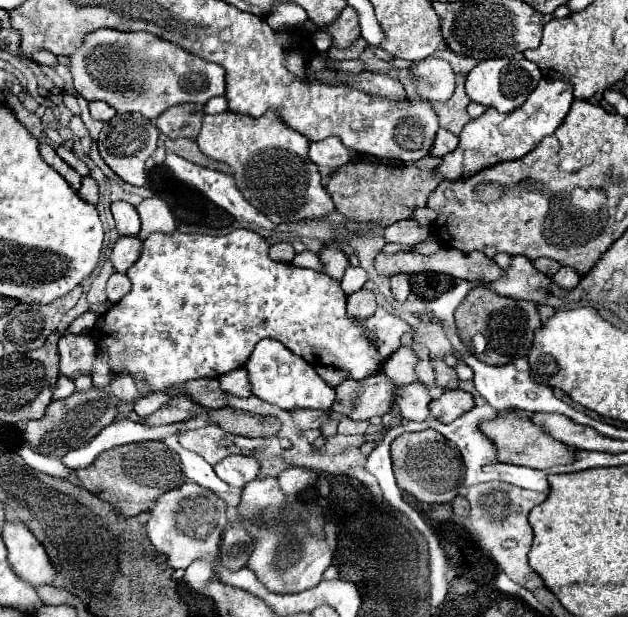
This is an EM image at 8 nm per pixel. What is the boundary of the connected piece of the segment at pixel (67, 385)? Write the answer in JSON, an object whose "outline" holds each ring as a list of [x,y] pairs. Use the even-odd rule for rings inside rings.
{"outline":[[[60,375],[58,383],[56,383],[56,387],[54,387],[52,399],[54,399],[54,401],[58,401],[58,399],[64,399],[64,397],[72,395],[74,391],[76,391],[76,389],[74,389],[74,381],[72,381],[72,379],[68,379],[68,377],[64,377],[64,375]]]}

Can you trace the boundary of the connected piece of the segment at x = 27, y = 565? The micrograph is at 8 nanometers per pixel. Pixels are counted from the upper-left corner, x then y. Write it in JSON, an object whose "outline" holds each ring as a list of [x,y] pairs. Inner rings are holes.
{"outline":[[[20,521],[4,523],[2,537],[8,549],[8,563],[12,571],[32,587],[54,585],[56,567],[52,565],[42,543]]]}

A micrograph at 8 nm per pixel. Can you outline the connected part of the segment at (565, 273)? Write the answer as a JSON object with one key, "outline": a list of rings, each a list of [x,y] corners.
{"outline":[[[560,267],[560,271],[552,277],[552,283],[556,283],[562,289],[572,289],[576,287],[578,281],[580,281],[580,275],[570,267]]]}

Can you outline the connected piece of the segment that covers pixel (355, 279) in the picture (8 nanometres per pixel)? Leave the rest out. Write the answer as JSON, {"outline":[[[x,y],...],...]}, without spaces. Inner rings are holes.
{"outline":[[[348,267],[344,277],[342,277],[342,291],[346,295],[352,295],[354,291],[362,289],[366,279],[368,279],[368,275],[366,275],[366,271],[362,267]]]}

